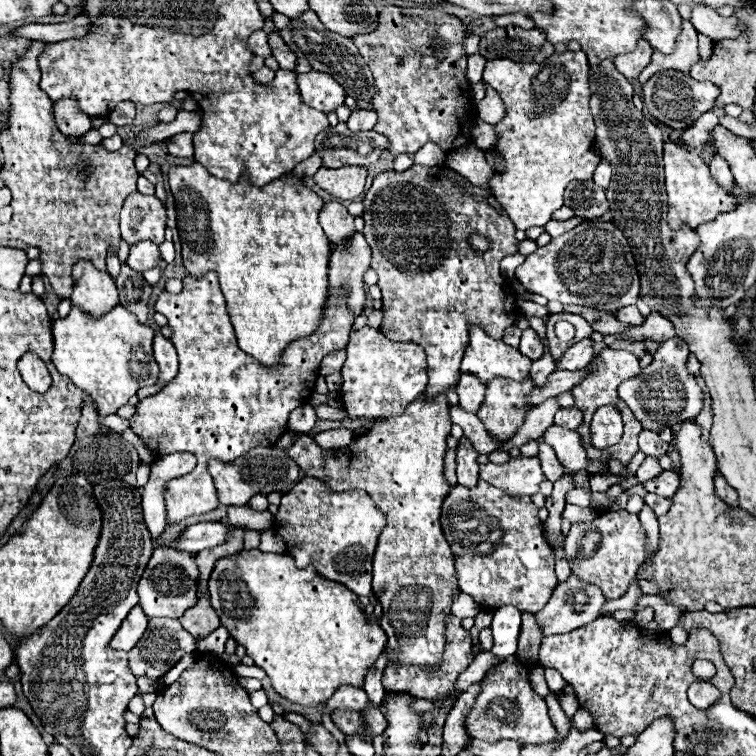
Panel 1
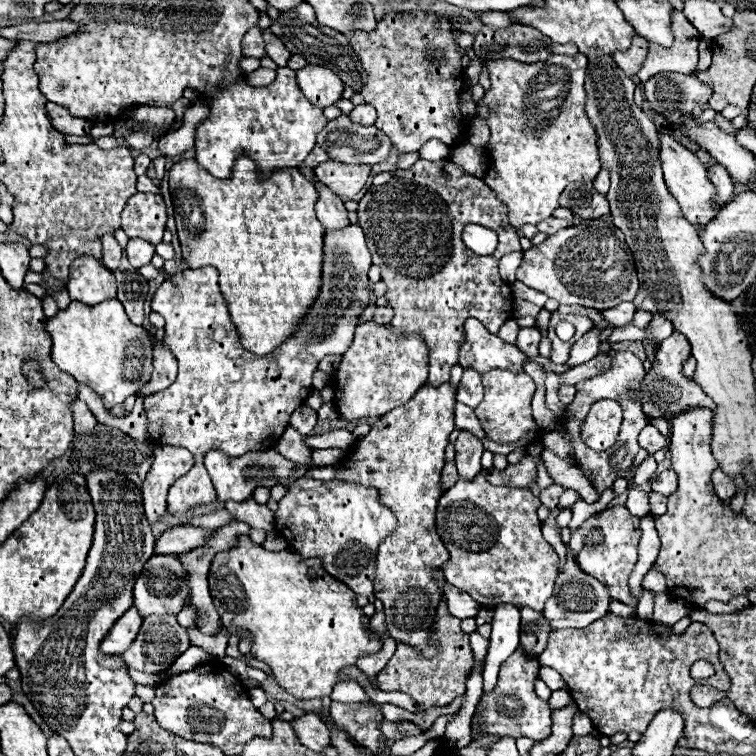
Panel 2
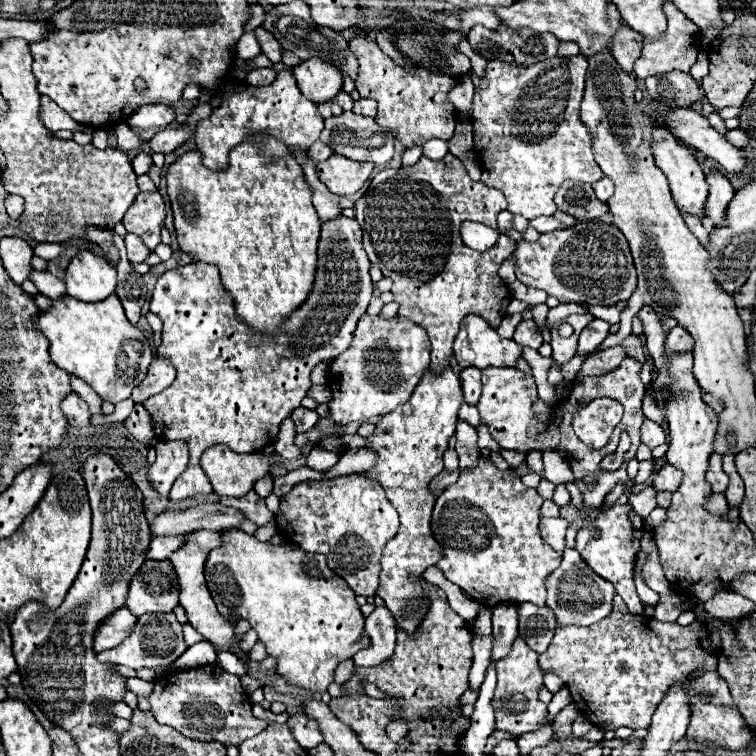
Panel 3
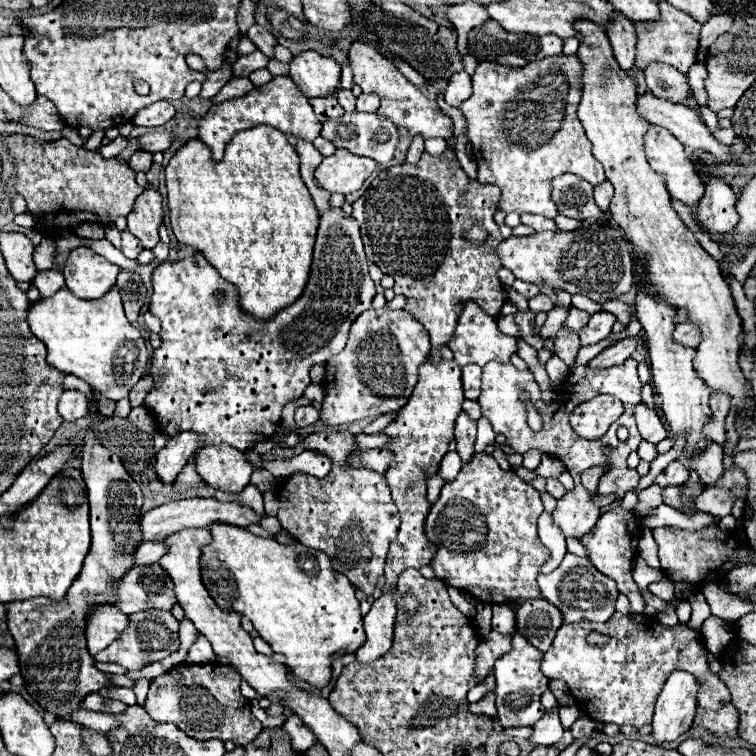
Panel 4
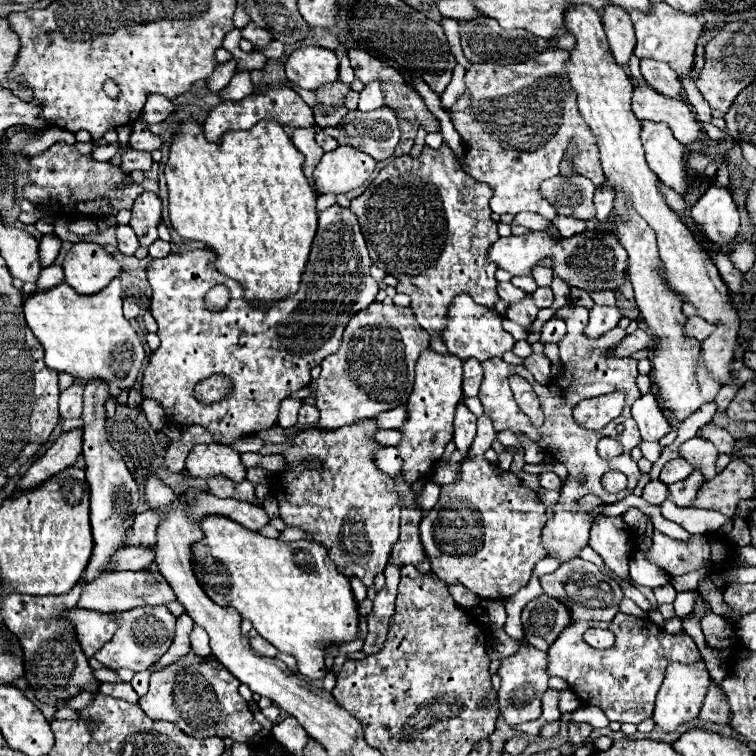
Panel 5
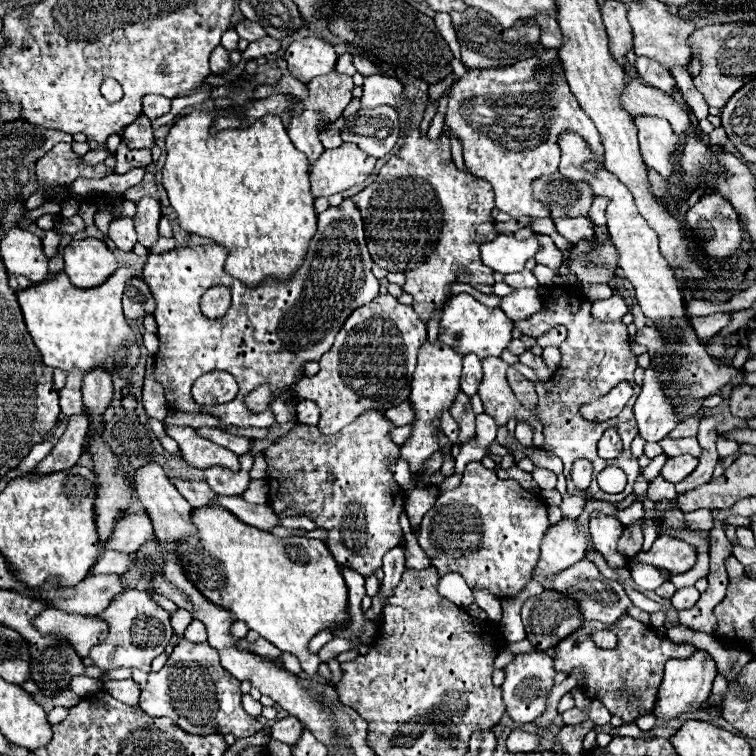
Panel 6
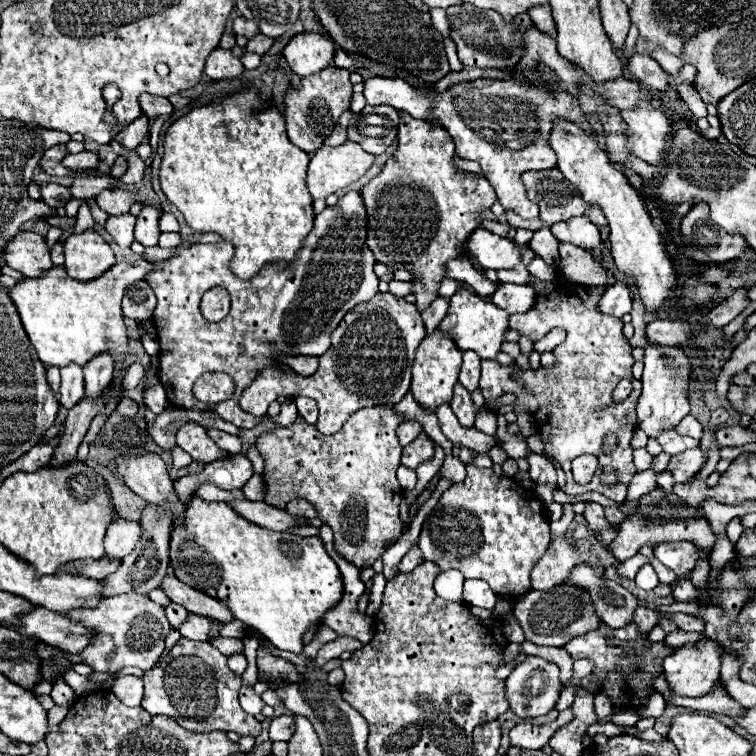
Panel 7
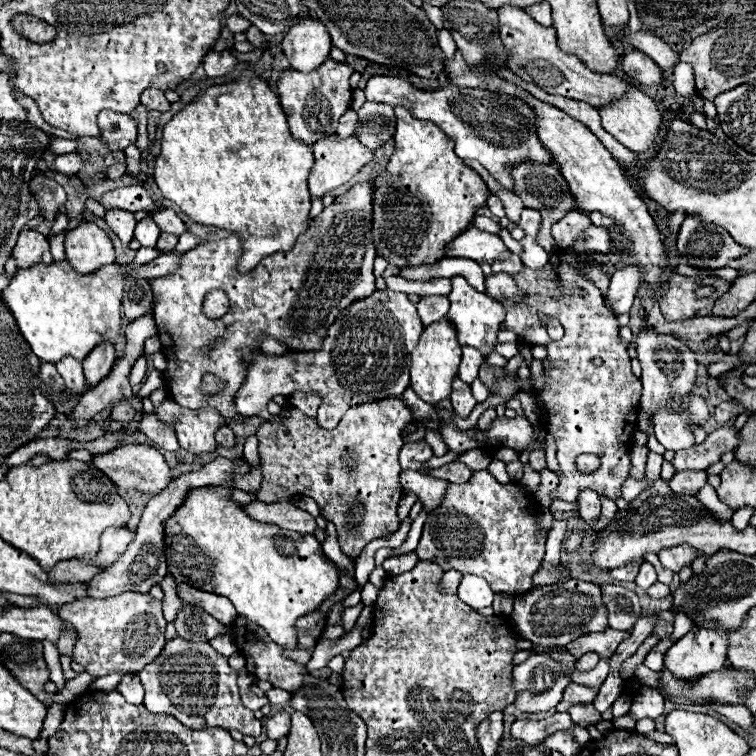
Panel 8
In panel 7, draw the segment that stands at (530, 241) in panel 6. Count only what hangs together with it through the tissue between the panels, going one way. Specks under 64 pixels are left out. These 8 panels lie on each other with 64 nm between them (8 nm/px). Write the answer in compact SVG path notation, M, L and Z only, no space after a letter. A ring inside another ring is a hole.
M476 230L468 240L468 252L478 264L492 270L512 270L520 264L520 246L504 236L496 236L488 230Z

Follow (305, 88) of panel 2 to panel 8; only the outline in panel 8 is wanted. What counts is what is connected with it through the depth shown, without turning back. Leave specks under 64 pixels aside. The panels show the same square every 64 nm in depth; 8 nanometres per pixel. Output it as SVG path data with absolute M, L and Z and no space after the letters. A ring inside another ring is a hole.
M316 18L300 20L282 42L282 52L298 72L312 72L330 58L332 40L324 24Z

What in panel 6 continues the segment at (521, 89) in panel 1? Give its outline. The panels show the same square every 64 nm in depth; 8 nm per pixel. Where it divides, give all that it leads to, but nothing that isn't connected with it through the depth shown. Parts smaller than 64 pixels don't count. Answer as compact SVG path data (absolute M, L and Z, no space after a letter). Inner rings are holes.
M558 48L542 56L512 64L512 68L472 68L450 90L446 106L446 124L464 146L464 166L476 178L492 184L494 208L510 216L550 218L548 206L532 196L532 182L558 172L558 140L564 132L580 134L590 146L594 158L584 162L592 174L602 164L602 144L596 126L572 96L564 76L550 76L538 70L558 60ZM530 84L552 84L554 92L530 92Z

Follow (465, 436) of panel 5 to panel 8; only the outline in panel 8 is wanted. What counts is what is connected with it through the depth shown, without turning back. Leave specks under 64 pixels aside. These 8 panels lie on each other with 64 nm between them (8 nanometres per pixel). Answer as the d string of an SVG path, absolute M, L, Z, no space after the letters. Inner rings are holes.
M454 378L450 400L452 400L454 412L456 412L460 418L470 416L470 412L472 412L474 406L476 406L476 400L474 400L474 396L472 396L472 392L470 392L470 386L464 384L464 382L458 380L458 378Z

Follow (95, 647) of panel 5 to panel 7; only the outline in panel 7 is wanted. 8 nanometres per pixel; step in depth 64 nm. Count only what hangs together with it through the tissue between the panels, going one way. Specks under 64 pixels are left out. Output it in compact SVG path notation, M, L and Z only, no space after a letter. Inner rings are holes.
M36 608L32 614L22 618L22 628L16 628L20 634L36 636L46 644L64 648L70 654L80 654L92 640L92 630L80 622L74 622L58 612L48 612L46 608Z

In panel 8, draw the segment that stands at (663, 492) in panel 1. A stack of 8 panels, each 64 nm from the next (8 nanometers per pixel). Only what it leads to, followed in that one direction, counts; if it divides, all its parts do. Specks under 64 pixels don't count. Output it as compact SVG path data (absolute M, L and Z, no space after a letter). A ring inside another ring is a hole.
M718 428L702 444L696 444L684 452L676 452L672 458L672 466L676 472L698 472L716 464L720 456L740 444L740 436L736 428Z

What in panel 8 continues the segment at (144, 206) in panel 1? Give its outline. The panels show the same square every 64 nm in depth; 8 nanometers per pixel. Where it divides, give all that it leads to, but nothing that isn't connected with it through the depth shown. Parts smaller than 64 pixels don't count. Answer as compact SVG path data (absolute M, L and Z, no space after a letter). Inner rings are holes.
M148 214L146 218L142 218L142 220L136 224L134 238L136 238L142 246L156 246L158 236L160 236L160 228L156 226L156 222L152 220L150 214Z

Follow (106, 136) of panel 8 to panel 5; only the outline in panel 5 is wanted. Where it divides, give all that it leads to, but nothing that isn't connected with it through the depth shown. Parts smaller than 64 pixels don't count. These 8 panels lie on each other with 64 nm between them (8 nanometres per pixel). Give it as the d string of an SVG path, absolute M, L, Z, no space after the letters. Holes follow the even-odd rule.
M134 122L134 130L130 134L130 144L134 150L144 150L144 152L152 152L152 150L160 150L162 148L162 138L154 136L152 132L144 130L144 122Z

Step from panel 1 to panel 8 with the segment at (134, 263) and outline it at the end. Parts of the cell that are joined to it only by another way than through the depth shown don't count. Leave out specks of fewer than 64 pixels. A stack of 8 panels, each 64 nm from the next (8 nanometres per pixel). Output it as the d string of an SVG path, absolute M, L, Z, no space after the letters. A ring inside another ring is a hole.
M110 210L106 212L106 224L112 228L112 232L122 240L122 244L130 244L132 240L132 232L136 226L136 220L132 216L132 212L120 212L120 210Z

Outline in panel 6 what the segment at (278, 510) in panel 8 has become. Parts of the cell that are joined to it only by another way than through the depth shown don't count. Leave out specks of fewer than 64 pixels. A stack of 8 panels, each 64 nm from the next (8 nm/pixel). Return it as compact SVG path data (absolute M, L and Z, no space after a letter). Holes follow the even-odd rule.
M218 496L208 506L222 506L228 512L232 512L238 520L242 520L244 524L250 524L258 530L268 530L268 528L278 526L278 516L268 504L248 504L240 496Z

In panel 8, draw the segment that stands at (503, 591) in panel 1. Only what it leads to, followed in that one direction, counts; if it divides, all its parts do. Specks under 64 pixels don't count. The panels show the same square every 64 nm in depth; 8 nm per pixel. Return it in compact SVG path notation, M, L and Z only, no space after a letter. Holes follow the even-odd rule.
M488 470L472 472L472 478L466 484L458 484L458 498L452 498L452 486L446 488L446 494L436 510L432 510L426 518L424 532L416 554L420 560L428 560L438 564L442 570L458 570L462 574L476 574L484 578L494 592L506 594L524 594L532 590L532 574L538 570L544 552L546 552L546 532L542 532L538 524L540 504L518 486L518 498L510 498L514 494L514 482L500 484Z

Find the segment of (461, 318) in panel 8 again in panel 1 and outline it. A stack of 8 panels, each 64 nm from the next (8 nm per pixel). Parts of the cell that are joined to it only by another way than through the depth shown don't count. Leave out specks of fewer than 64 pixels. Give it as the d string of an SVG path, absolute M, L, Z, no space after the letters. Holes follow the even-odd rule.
M470 328L470 344L462 358L462 374L474 374L482 384L494 378L510 380L530 380L532 360L522 356L518 348L504 344L502 340L492 340L480 328Z

